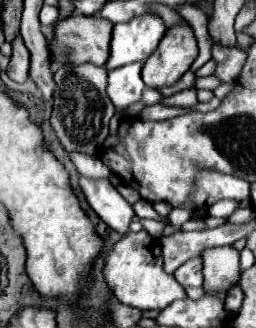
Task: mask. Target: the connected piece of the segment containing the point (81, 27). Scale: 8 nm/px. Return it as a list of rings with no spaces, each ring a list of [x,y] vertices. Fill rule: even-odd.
[[[70,16],[70,18],[64,18],[62,22],[58,22],[54,26],[54,38],[50,36],[48,40],[52,40],[50,44],[50,50],[52,50],[52,66],[56,68],[58,66],[58,60],[66,58],[72,62],[72,64],[84,64],[84,62],[92,62],[96,66],[104,66],[106,60],[108,60],[108,54],[110,54],[110,38],[112,38],[112,22],[100,18],[100,16]]]

